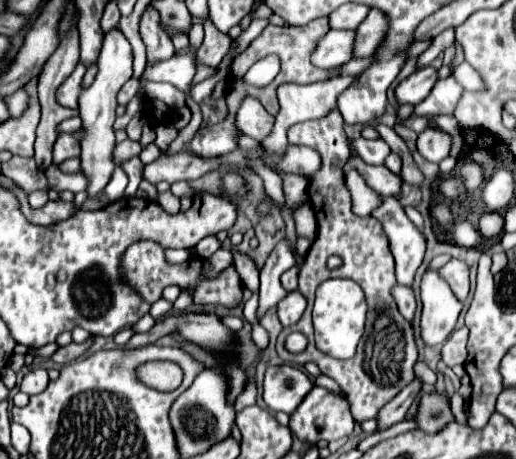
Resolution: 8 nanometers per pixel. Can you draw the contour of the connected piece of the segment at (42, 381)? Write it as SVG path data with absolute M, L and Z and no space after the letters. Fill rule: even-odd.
M36 368L36 370L30 370L22 384L20 384L20 392L32 396L32 394L38 394L40 390L44 390L48 386L48 374L44 368Z

